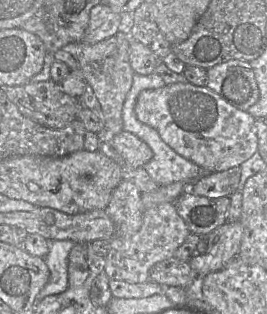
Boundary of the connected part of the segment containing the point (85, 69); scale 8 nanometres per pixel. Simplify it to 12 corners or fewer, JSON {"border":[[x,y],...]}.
{"border":[[130,34],[69,43],[52,55],[85,82],[81,106],[100,122],[98,150],[122,179],[159,185],[113,148],[132,87]]}

